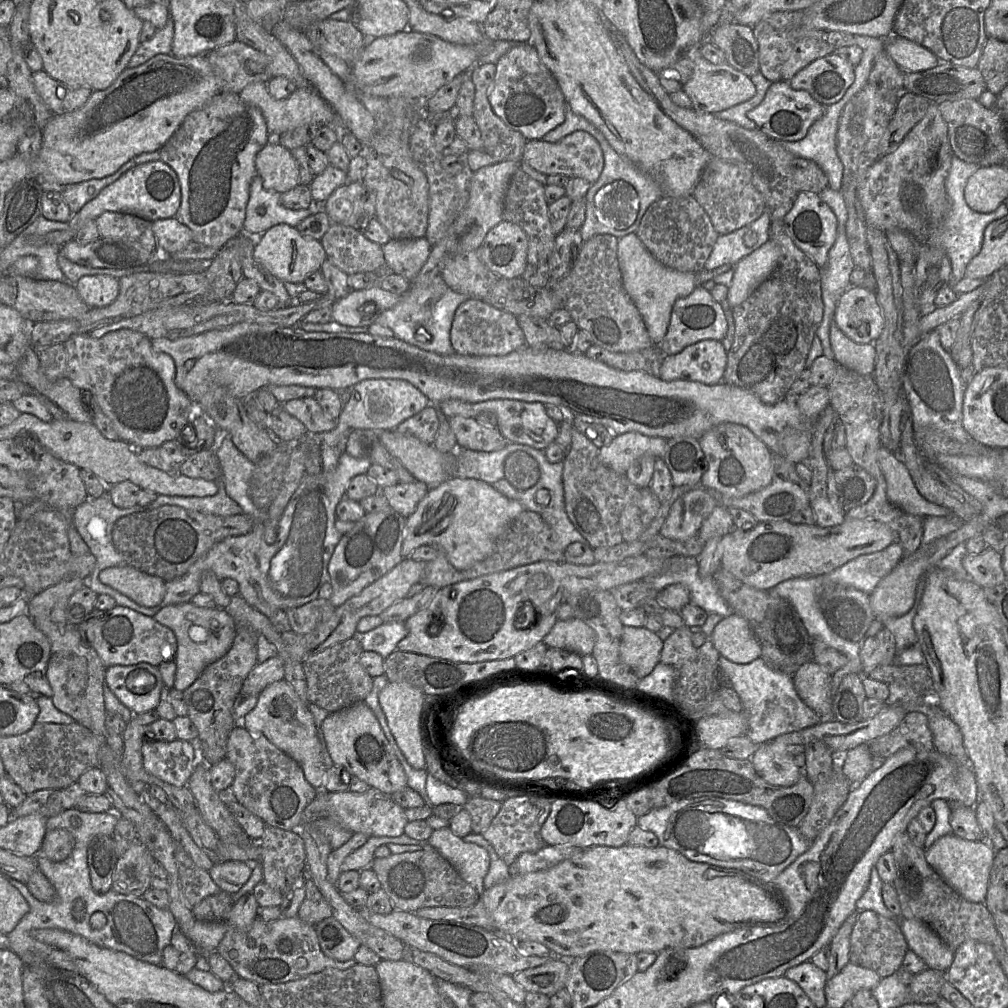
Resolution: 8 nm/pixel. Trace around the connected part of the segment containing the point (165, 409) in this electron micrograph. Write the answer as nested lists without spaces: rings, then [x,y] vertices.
[[[120,329],[109,332],[101,338],[93,338],[89,333],[77,334],[65,343],[67,353],[66,376],[71,383],[92,393],[103,413],[111,420],[121,441],[135,449],[157,448],[163,443],[175,440],[181,430],[198,413],[195,404],[175,384],[175,362],[163,352],[152,348],[151,339],[140,332]]]

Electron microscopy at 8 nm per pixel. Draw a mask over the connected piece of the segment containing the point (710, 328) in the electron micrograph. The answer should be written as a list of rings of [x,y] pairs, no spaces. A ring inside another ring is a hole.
[[[697,286],[689,295],[676,300],[672,308],[667,332],[657,346],[663,355],[674,355],[699,341],[721,341],[726,333],[727,320],[721,304],[712,298],[708,290],[702,286]]]

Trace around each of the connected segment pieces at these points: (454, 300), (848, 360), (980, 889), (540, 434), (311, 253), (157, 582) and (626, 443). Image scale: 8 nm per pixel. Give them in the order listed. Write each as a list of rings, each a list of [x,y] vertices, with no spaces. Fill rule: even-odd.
[[[441,274],[424,285],[412,285],[402,299],[390,309],[382,312],[374,321],[390,328],[394,337],[412,344],[424,344],[424,347],[440,355],[452,355],[455,352],[450,331],[455,312],[460,304],[469,299],[465,294],[452,290],[443,280]]]
[[[834,321],[830,326],[830,343],[833,350],[833,360],[861,375],[871,376],[876,362],[874,343],[859,344],[849,339],[837,327]]]
[[[951,833],[942,836],[926,849],[925,858],[960,896],[970,902],[983,903],[996,853],[997,851],[986,840],[971,841]]]
[[[448,399],[439,404],[438,411],[447,418],[463,416],[475,418],[483,411],[494,412],[497,417],[497,428],[501,435],[510,443],[528,445],[544,451],[548,445],[555,442],[558,435],[558,424],[545,412],[541,402],[525,402],[513,399],[493,399],[476,403],[464,402],[458,399]]]
[[[277,224],[258,236],[253,257],[277,279],[290,283],[303,283],[309,274],[320,271],[327,258],[319,240],[303,236],[296,227],[287,224]]]
[[[129,566],[105,568],[99,580],[144,607],[159,605],[166,592],[163,579]]]
[[[638,432],[616,435],[610,444],[599,448],[599,460],[617,473],[625,474],[630,466],[644,455],[662,458],[666,439],[649,437]]]

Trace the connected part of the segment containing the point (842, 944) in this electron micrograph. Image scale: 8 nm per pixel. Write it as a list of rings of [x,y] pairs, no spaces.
[[[856,910],[843,922],[829,944],[829,966],[826,970],[828,979],[838,974],[844,968],[844,966],[850,962],[850,935],[857,916],[858,911]]]

